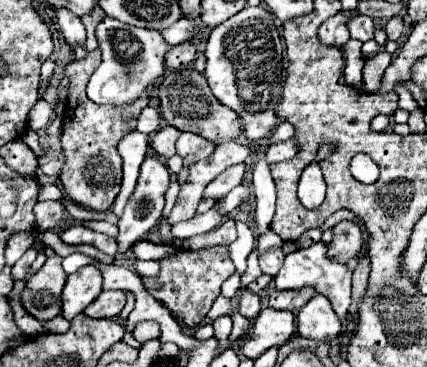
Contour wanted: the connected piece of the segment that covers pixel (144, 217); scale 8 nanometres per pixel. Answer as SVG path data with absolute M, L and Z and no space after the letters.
M145 157L143 165L141 165L141 175L135 187L135 193L129 197L125 211L117 223L119 227L119 235L117 235L117 245L119 245L119 253L125 253L127 249L131 249L131 245L135 241L141 241L141 235L147 235L157 221L161 219L161 211L165 205L165 191L169 187L169 171L163 165L163 161L159 157Z

